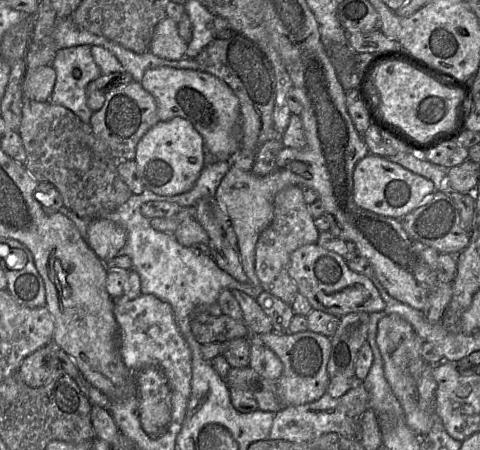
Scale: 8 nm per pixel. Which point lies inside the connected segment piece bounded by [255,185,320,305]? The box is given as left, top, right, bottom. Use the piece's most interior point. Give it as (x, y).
(292, 226)

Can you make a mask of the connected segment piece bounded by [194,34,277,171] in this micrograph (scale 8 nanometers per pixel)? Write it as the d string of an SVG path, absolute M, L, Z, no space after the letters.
M239 34L225 39L215 38L194 60L200 71L224 81L237 96L240 108L240 148L231 165L243 171L252 171L259 148L267 141L277 139L272 118L276 79L270 62L255 44Z

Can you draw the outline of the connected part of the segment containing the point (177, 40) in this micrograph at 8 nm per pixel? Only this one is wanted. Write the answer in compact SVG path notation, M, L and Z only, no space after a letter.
M161 19L155 26L148 52L166 60L181 60L185 57L187 43L179 36L177 22Z

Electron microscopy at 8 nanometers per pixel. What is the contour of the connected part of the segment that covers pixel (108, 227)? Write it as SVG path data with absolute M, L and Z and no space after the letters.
M97 217L91 220L85 240L97 257L107 262L125 245L126 231L112 220Z

